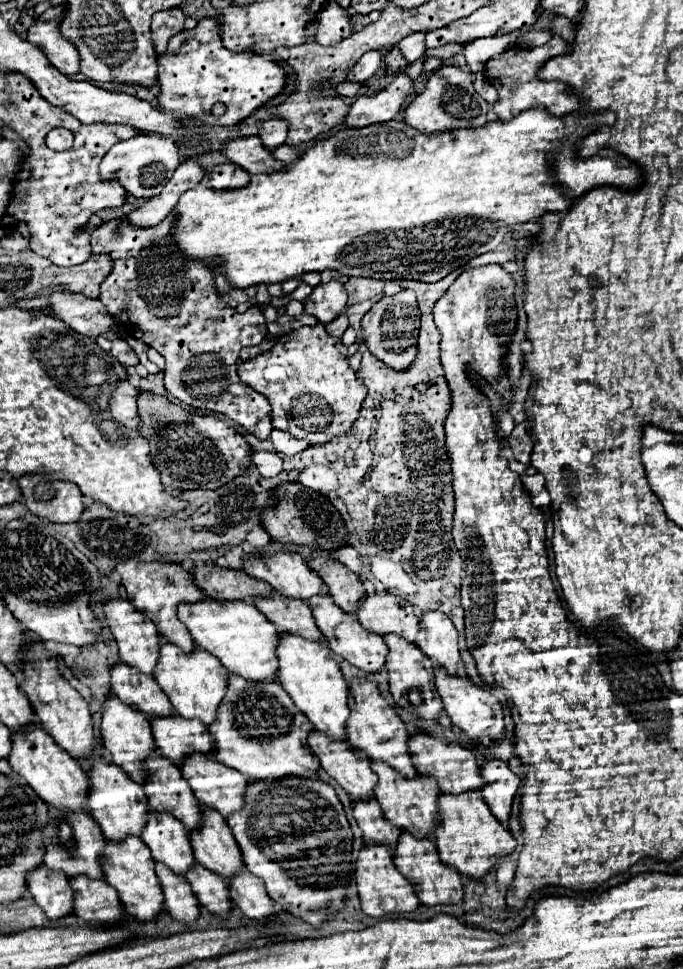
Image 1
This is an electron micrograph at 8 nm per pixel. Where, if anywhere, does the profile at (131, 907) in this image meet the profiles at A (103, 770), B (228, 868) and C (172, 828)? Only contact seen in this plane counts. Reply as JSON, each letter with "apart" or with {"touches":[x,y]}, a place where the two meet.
{"A":{"touches":[124,839]},"B":"apart","C":{"touches":[149,849]}}

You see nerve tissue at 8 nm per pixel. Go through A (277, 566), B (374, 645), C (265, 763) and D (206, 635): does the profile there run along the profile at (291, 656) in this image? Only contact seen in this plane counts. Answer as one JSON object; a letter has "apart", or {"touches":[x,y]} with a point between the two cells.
{"A":"apart","B":{"touches":[330,649]},"C":{"touches":[295,705]},"D":{"touches":[277,657]}}

